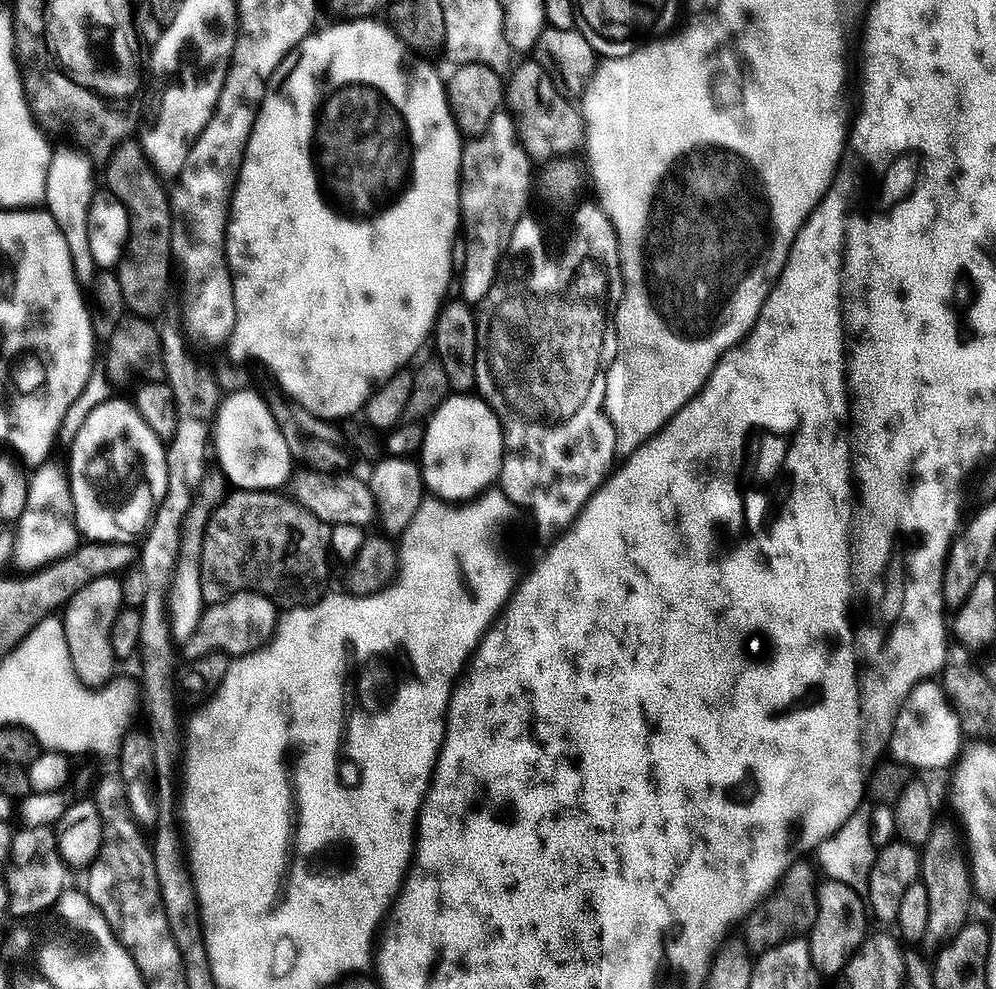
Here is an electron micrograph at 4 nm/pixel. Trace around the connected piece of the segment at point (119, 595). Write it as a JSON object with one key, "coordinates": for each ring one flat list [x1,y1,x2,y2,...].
{"coordinates":[[116,576,94,578,94,582,86,582,86,586,78,590,78,594,71,596,62,609,66,650,70,650,71,664,76,676,90,688,107,684,115,673,112,631,116,628,116,619,119,618,120,607,124,604,124,588,118,581]]}

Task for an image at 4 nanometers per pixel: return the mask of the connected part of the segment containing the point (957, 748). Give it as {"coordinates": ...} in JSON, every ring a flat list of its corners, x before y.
{"coordinates":[[935,679,924,680,914,686,914,690,910,690,906,702,898,710,887,751,891,759,906,764,913,770,944,767,947,769,962,751,960,738,962,739,962,731,958,714,952,708,942,684]]}

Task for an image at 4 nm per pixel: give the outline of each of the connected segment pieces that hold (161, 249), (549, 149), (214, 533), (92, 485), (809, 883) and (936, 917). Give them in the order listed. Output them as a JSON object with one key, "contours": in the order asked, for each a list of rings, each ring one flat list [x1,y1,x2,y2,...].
{"contours":[[[129,138,122,143,108,157,106,167,103,169,102,180,106,183,107,191,114,193,126,206,130,218,130,234,126,242,126,250,122,254,120,263,114,271,118,283,122,286,122,298,125,309,136,318,156,318,164,308,168,300,168,287,172,284,172,268,174,272,174,257,172,254,172,205,170,203,170,192,160,181,160,176,155,172,153,161,149,160,147,152,144,151,143,143]],[[535,58,521,60,524,61,520,65,517,63,507,73,504,85,504,104,506,105,506,110,512,116,512,121,516,127,516,137,518,137,521,146,526,150,526,154,532,157,533,161,547,162,553,158,567,157,569,155,568,144,579,145,586,132,581,109,577,105,576,108,572,105,575,103,556,87,555,82,552,81,552,76]],[[240,489,229,491,228,497,221,499,219,503,211,509,208,524,205,526,205,534,202,538,202,552,200,562,201,598,205,605,217,604,238,594,239,592,257,592,262,594,273,604,281,609,304,608,308,604,315,604,321,596,325,595,326,587,324,583,328,580,328,558,330,559,332,528,318,514,306,510,291,495,282,495,279,491,262,491,260,489]],[[131,399,94,405,76,428,66,463,77,533,94,544,139,541,166,494,167,453,165,441,146,426]],[[792,863,784,871,772,892,757,905,754,911,744,917,742,939,748,945,749,952,753,954,765,952,787,940,803,937,811,928,818,914,818,894,816,893,818,872,811,863,809,864]],[[933,823,932,831,928,834,928,840,922,846,920,852,920,874,919,883,926,886,926,898,928,899,928,910,930,915,926,917,926,934,924,940,939,946,945,940,949,940,963,924,969,923,968,911,972,908,974,893,972,891,972,873,968,870,968,861,962,855,962,840,957,829,948,824]]]}

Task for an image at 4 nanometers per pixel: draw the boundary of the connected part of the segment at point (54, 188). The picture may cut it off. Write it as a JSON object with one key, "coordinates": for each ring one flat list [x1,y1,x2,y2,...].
{"coordinates":[[57,147,52,153,50,166,46,170,46,194,43,207,52,215,54,222,58,222,58,230,62,230,62,238,66,238,66,246,70,246,70,262,74,262,74,274,80,279,81,285,88,286,91,285,92,277,98,271,94,254,90,254,89,233,90,202,98,191,98,168,83,148,71,147]]}

